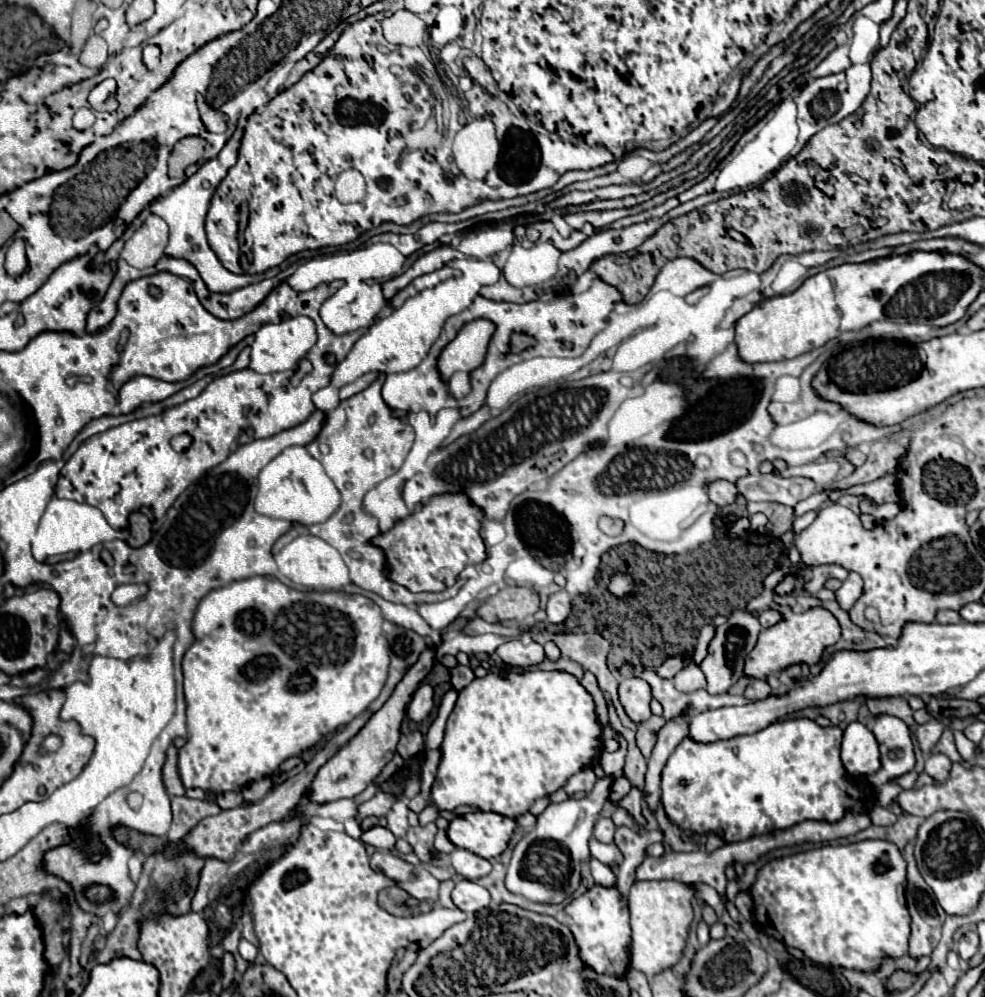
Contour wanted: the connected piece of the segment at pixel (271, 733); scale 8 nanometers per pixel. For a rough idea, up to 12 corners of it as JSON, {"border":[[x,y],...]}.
{"border":[[199,601],[183,787],[237,791],[385,685],[379,605]]}

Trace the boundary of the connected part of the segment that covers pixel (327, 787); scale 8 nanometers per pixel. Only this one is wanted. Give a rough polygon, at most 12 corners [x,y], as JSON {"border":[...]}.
{"border":[[427,649],[387,703],[315,775],[305,795],[359,795],[393,759],[407,703],[433,667]]}

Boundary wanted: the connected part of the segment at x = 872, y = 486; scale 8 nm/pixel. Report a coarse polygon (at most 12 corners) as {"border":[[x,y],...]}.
{"border":[[895,475],[849,489],[883,503],[899,503]]}

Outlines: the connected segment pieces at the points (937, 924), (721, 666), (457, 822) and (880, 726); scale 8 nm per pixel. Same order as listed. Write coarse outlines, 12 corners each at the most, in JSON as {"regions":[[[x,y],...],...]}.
{"regions":[[[907,843],[909,955],[931,955],[941,939],[945,911],[921,877]],[[733,609],[699,665],[711,695],[743,675],[759,619]],[[477,811],[455,817],[453,845],[491,861],[517,821]],[[877,715],[871,731],[881,749],[879,787],[915,767],[905,721]]]}

